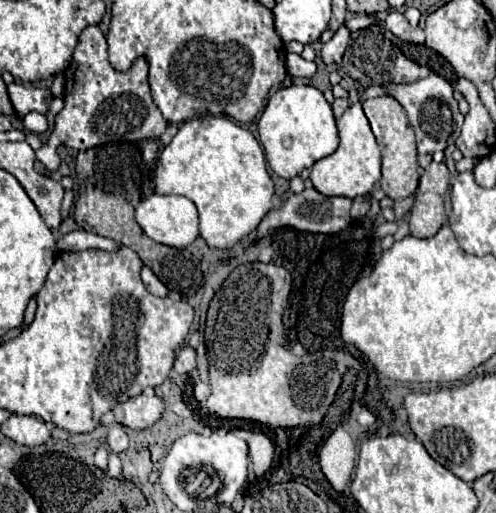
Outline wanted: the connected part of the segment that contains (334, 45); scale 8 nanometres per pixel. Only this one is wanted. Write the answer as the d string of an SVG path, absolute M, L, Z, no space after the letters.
M341 26L335 36L323 44L321 48L321 58L325 64L341 64L341 58L343 58L343 52L347 48L347 42L349 42L349 28L347 26Z

